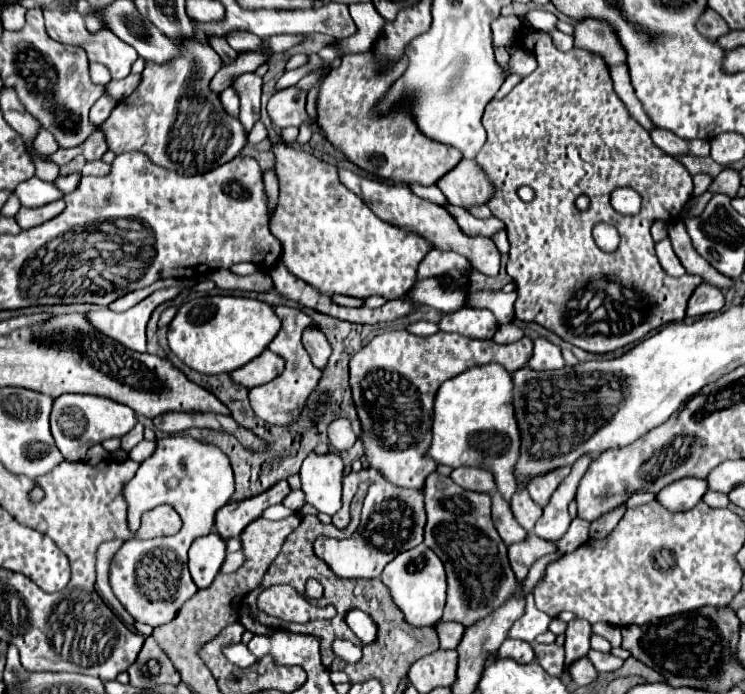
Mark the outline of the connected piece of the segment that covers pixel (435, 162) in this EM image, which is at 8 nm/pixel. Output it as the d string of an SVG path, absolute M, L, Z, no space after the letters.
M373 50L347 54L341 58L341 66L331 70L319 92L319 128L325 138L341 148L351 162L375 178L395 184L419 182L423 186L435 186L449 170L461 162L461 152L447 144L439 144L423 136L417 130L415 118L407 112L407 106L399 106L387 116L375 116L373 108L391 90L391 84L407 70L407 56L399 60L379 60Z

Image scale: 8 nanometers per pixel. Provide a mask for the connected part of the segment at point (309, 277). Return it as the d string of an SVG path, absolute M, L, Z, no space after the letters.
M283 144L273 146L271 150L275 152L275 172L281 186L279 202L271 218L271 232L283 244L281 260L287 270L323 294L345 294L355 298L383 296L387 300L403 296L415 284L417 266L431 250L431 244L421 236L415 236L411 230L395 228L393 224L379 220L371 208L359 200L359 196L339 182L337 168L333 164L327 164L305 150Z

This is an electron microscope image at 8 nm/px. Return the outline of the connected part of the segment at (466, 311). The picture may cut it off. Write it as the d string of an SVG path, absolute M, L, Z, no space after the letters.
M463 307L459 312L445 314L439 322L443 332L457 332L468 338L487 340L497 328L497 320L485 308Z

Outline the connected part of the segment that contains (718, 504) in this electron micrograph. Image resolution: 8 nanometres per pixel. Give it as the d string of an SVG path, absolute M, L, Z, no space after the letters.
M707 492L707 496L703 496L703 502L707 502L711 508L727 508L729 506L729 498L727 494L721 492Z

